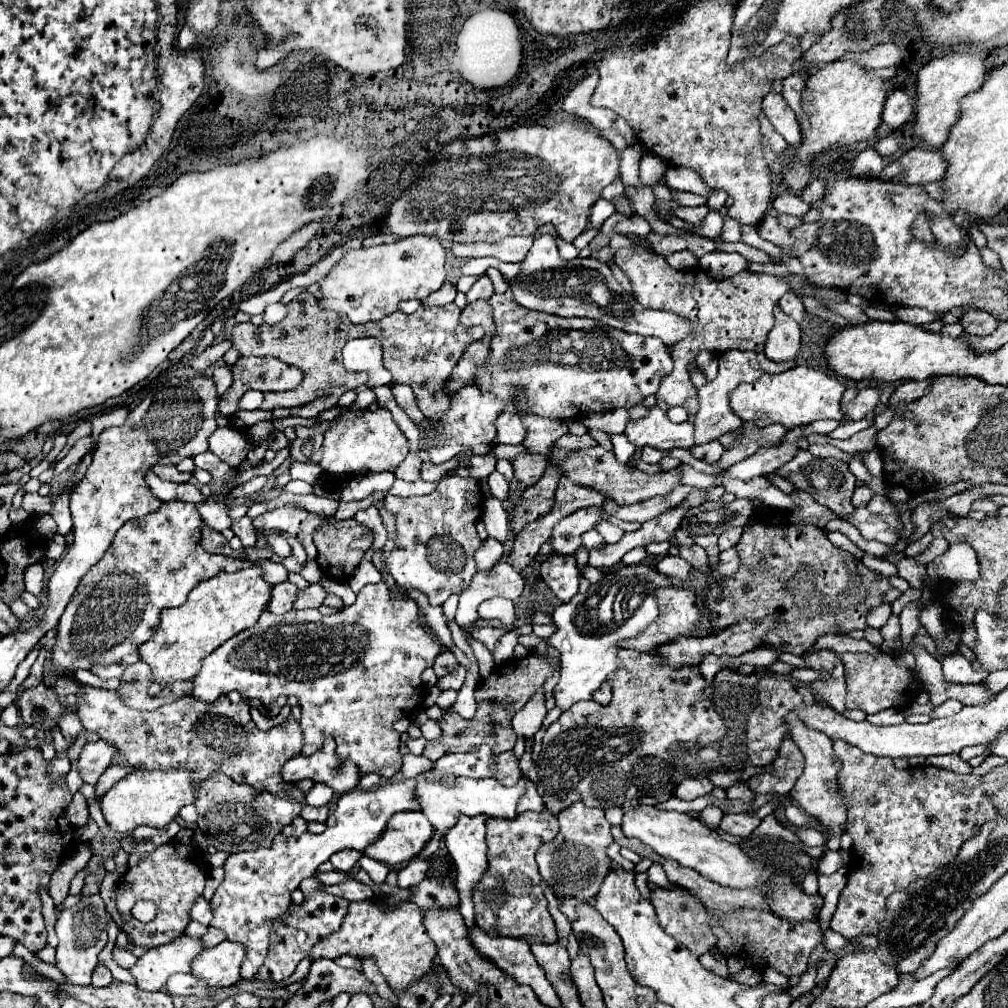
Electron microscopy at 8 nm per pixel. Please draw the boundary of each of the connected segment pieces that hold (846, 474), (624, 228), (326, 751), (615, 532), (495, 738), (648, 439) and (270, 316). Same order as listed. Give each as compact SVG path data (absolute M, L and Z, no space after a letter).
M799 450L791 462L787 462L783 468L779 468L779 472L783 476L787 476L797 486L797 490L809 492L819 504L827 506L839 518L845 520L845 518L849 518L853 514L855 508L851 506L851 496L853 496L853 490L857 486L855 484L857 478L849 472L847 462L837 460L837 458L823 458L821 460L821 458L811 456L807 450Z
M613 214L605 220L605 224L601 226L599 234L591 240L589 248L595 252L599 252L601 248L605 248L609 244L609 238L613 234L624 234L624 235L637 235L637 236L646 236L651 232L651 227L649 222L638 214L632 217L626 217L623 214Z
M327 734L321 750L311 756L299 754L297 758L291 758L283 768L283 778L289 782L313 778L315 782L327 784L339 796L345 794L345 790L353 790L361 778L357 774L357 766L353 766L353 762L341 762L341 758L335 754L335 748L333 736Z
M601 520L601 522L597 522L595 530L597 530L597 532L603 536L603 540L605 540L605 542L609 542L609 544L619 542L619 540L623 538L623 534L625 534L621 528L613 526L609 520Z
M549 648L549 658L547 660L537 658L533 652L529 652L529 656L523 658L523 660L513 658L509 662L501 664L501 666L495 666L491 676L487 680L481 680L477 690L475 690L475 702L477 702L475 716L471 720L465 720L453 710L445 712L437 720L437 724L441 726L441 736L435 742L427 742L427 746L423 750L423 756L429 758L431 762L435 762L441 756L453 754L453 752L475 752L483 744L487 744L493 754L501 754L501 752L513 750L517 734L513 734L511 718L515 716L515 712L519 712L525 706L525 702L555 672L555 662L559 662L557 650Z
M659 406L651 408L647 418L641 420L631 420L625 426L623 432L629 442L635 444L637 450L643 446L653 446L657 450L671 450L671 448L691 448L693 442L693 424L683 422L683 424L673 424L665 410Z
M269 304L267 306L267 314L265 314L265 322L267 324L277 324L277 322L281 322L283 318L285 318L285 306L283 304Z

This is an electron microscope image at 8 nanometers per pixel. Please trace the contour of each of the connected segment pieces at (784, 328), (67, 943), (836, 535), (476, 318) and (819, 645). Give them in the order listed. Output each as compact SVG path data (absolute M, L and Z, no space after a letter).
M779 306L773 308L773 314L775 314L775 326L767 336L765 354L769 360L775 360L775 362L793 360L801 346L799 324L791 316L783 314Z
M87 896L73 908L67 908L61 912L55 932L59 938L57 944L57 968L63 972L69 984L89 986L91 984L91 972L97 966L97 954L107 944L107 912L101 896Z
M829 532L829 540L831 540L835 546L839 546L839 548L847 550L849 554L853 554L855 560L861 560L861 558L863 558L863 552L861 552L845 534L841 534L841 532Z
M485 300L467 304L467 306L461 310L461 318L459 318L459 322L465 324L465 326L481 324L485 330L489 330L489 334L491 334L491 330L495 330L493 316L491 316L491 306L489 306L489 302L485 302Z
M824 635L817 639L815 645L809 650L814 652L815 650L830 649L838 654L846 652L860 652L868 653L873 656L877 656L881 651L870 644L866 639L856 640L848 635Z

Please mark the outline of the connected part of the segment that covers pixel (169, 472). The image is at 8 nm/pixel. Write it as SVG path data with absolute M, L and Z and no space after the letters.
M155 464L155 466L151 466L151 472L157 474L161 480L173 480L173 482L189 482L191 480L191 474L183 474L175 466Z

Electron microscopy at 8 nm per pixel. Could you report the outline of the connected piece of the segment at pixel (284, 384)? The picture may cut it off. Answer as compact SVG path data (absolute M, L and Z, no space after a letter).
M249 356L239 358L233 366L233 384L229 386L229 392L221 396L219 410L225 416L233 416L237 410L239 398L247 390L291 390L301 383L303 373L295 366L289 366L273 356Z

